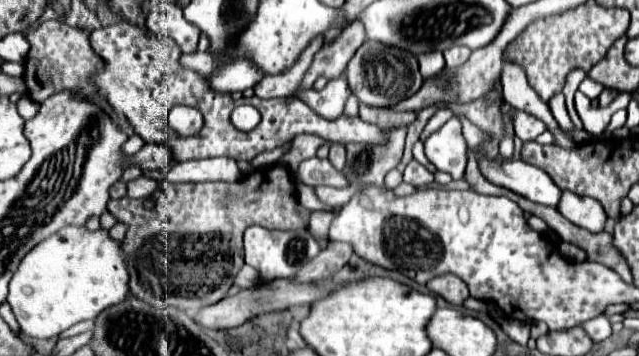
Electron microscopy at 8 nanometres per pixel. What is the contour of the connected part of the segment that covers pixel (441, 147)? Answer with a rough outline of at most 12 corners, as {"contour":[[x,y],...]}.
{"contour":[[452,117],[426,143],[426,157],[454,181],[466,169],[462,125]]}

